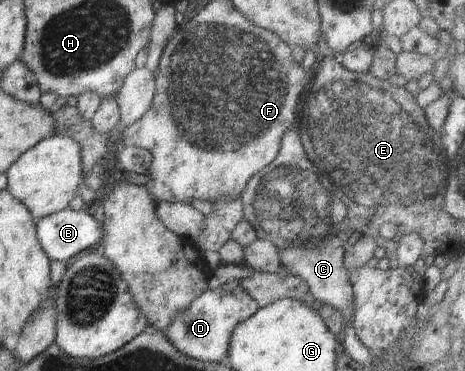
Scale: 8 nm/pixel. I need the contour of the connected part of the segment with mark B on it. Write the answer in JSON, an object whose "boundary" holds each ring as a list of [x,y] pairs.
{"boundary":[[[69,207],[42,219],[34,219],[37,238],[45,254],[56,261],[66,261],[81,251],[91,250],[102,242],[104,230],[87,210],[72,211]]]}

